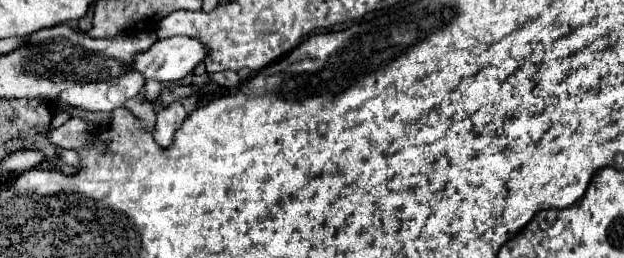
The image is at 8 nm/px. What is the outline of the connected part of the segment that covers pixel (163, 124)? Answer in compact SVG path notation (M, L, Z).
M173 102L165 110L161 110L157 114L157 124L155 124L155 132L153 132L155 142L161 148L167 148L173 142L173 136L185 118L187 118L187 112L181 102Z

